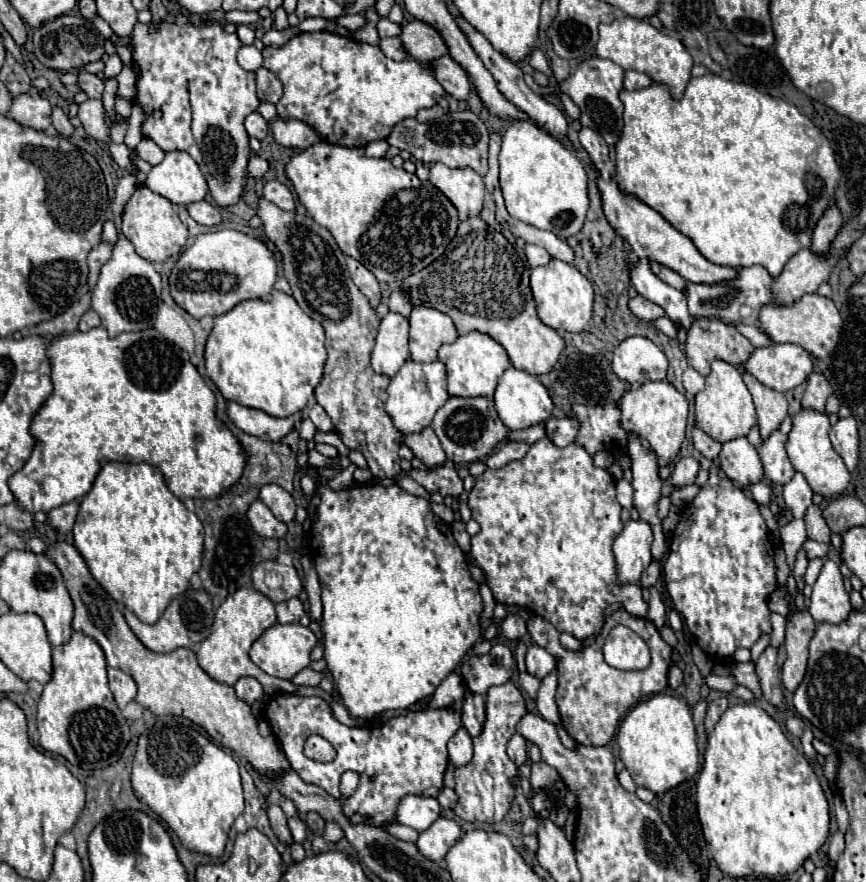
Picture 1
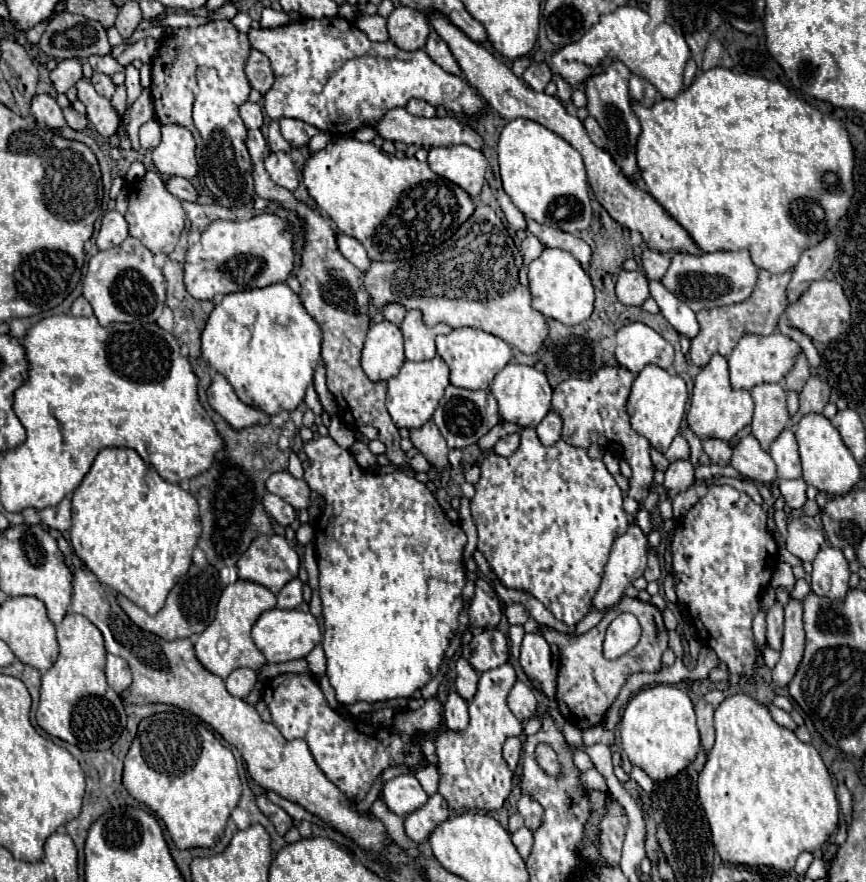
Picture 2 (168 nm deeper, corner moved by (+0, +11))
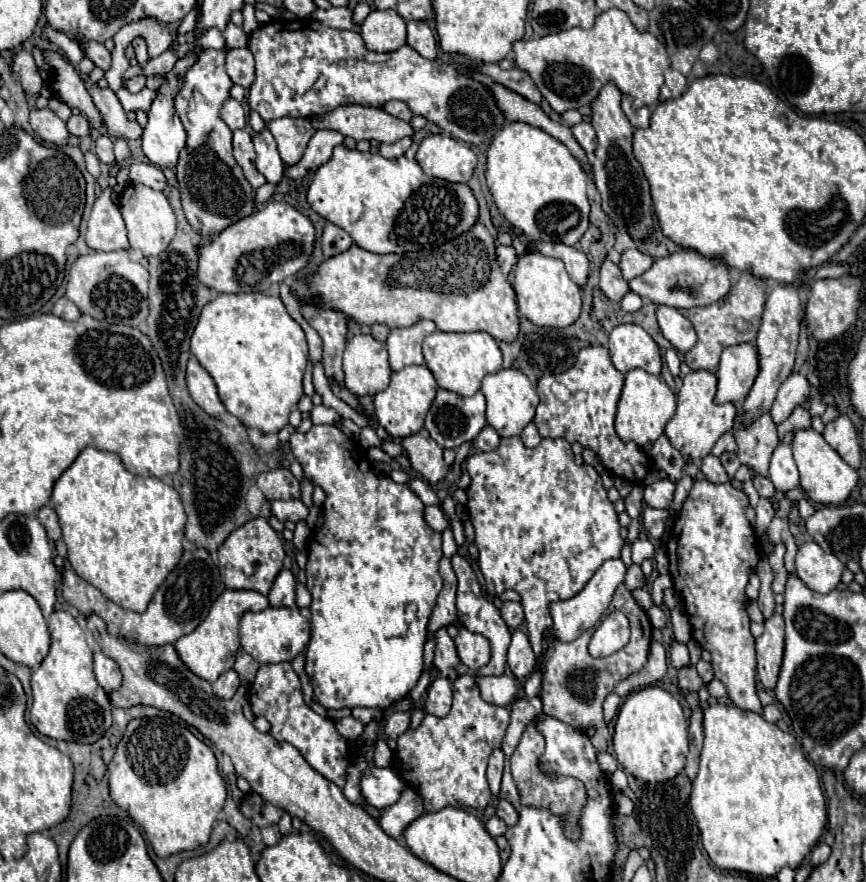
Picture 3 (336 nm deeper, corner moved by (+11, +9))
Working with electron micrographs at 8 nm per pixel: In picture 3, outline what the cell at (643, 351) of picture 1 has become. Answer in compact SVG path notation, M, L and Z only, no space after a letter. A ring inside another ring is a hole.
M622 324L610 332L610 358L616 370L622 374L642 368L654 376L660 376L662 356L656 342L648 332L636 324Z

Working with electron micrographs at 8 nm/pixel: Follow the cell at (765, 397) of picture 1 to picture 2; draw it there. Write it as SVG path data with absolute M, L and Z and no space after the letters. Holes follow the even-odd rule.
M761 384L751 390L755 414L751 420L751 434L759 440L763 450L775 442L775 436L789 426L789 412L785 406L785 390L779 384Z

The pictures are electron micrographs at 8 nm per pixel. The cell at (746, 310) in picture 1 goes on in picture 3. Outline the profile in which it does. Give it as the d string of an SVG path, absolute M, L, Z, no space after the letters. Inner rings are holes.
M680 250L670 256L658 258L648 272L644 272L640 278L630 280L628 284L632 292L652 300L654 304L688 310L692 306L708 306L724 298L730 292L732 278L730 268L722 262L722 258L708 258L696 250Z

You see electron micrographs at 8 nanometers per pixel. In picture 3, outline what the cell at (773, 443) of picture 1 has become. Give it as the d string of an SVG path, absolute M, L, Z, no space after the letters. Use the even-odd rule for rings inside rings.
M780 442L770 460L770 480L776 490L786 492L798 486L798 470L792 458L792 446Z

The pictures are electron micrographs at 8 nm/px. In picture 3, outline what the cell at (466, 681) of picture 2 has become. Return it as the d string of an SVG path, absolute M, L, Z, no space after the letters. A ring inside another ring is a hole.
M440 628L436 632L436 652L434 652L434 666L438 668L440 676L448 678L448 680L456 680L458 678L458 664L460 658L456 654L456 646L452 642L452 638L448 636L446 628Z

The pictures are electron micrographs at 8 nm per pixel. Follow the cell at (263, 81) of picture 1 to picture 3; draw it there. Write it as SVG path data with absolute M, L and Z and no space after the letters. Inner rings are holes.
M232 48L226 56L226 72L234 84L250 88L256 72L254 72L254 56L248 48Z

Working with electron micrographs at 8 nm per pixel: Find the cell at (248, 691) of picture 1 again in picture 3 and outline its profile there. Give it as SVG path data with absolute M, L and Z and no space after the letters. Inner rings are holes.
M226 670L226 672L220 674L220 678L212 684L212 688L214 688L214 694L216 694L218 698L228 700L228 698L232 698L232 696L236 694L236 690L240 688L240 678L238 678L238 674L236 674L234 670Z

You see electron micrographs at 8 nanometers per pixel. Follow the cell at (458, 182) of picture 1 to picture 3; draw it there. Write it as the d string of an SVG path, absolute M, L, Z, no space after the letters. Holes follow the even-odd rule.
M436 134L422 140L416 162L422 166L424 174L432 178L442 178L448 182L466 184L476 168L476 154L460 144L460 140Z

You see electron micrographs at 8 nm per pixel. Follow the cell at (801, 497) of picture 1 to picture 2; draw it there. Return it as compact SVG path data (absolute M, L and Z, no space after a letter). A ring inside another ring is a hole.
M801 478L799 480L779 480L779 490L781 490L781 496L785 498L785 504L791 508L801 508L807 500L805 496L807 484Z

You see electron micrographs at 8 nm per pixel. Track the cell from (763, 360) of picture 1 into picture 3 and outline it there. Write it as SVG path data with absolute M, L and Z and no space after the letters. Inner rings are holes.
M744 342L726 348L720 356L720 364L716 370L718 378L716 402L718 404L744 402L758 372L760 372L760 360L754 344Z

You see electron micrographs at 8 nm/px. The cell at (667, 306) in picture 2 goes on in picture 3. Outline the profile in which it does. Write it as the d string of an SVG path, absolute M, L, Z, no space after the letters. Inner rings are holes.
M658 306L656 316L658 316L660 332L678 352L684 354L696 344L694 326L682 312L678 312L676 308L670 308L670 306Z

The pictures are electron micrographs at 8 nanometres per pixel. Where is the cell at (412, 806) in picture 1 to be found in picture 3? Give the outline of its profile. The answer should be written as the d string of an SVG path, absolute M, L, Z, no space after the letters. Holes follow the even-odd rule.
M370 766L364 772L360 786L362 786L362 796L366 798L366 802L384 810L398 802L406 784L394 768Z

